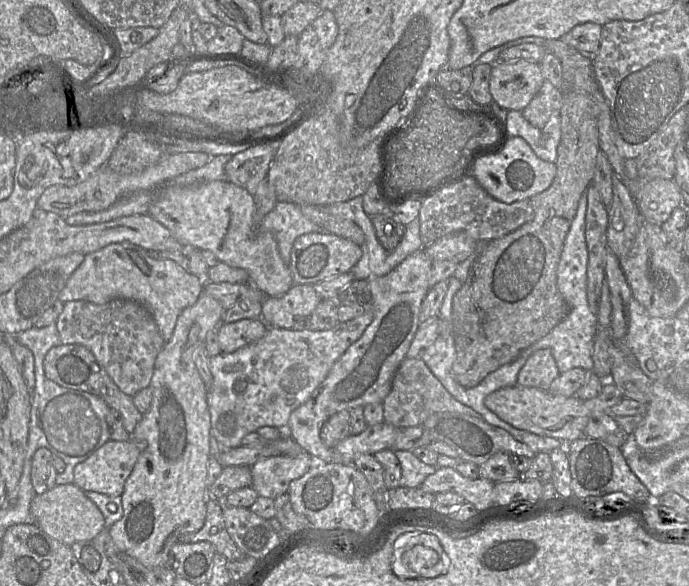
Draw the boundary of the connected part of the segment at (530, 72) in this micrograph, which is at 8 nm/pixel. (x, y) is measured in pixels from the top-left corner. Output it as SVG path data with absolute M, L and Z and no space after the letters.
M517 60L494 63L490 77L493 101L506 110L522 111L536 96L545 79L539 63Z

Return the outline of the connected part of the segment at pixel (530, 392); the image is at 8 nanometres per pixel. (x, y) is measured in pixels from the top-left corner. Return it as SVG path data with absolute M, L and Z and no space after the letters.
M606 380L602 392L589 400L582 400L576 395L565 397L551 394L548 390L536 387L515 385L490 393L485 398L484 404L500 419L517 429L556 438L567 444L583 436L590 418L594 415L608 413L610 408L622 399L623 395L618 387L612 381Z

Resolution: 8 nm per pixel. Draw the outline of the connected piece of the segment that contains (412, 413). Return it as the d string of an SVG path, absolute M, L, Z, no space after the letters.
M405 358L397 369L389 394L383 401L384 422L398 429L422 425L434 413L454 412L482 418L472 408L458 402L435 377L421 358Z

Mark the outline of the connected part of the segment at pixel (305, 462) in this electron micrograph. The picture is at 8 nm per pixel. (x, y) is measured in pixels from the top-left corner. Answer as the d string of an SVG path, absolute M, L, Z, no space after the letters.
M307 452L296 457L270 456L251 467L252 488L259 496L275 500L287 493L290 482L303 476L314 465Z

